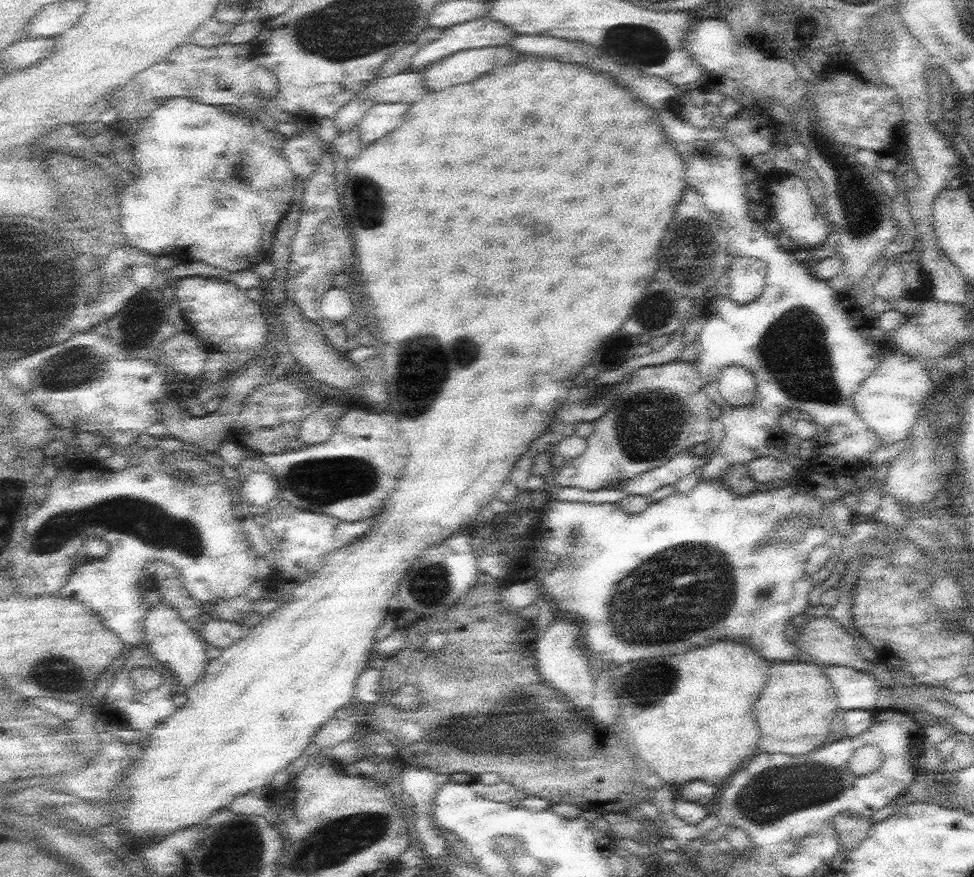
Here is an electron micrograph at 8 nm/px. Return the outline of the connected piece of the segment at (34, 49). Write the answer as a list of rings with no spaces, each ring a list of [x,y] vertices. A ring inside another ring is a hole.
[[[55,37],[20,40],[4,50],[4,54],[2,54],[4,70],[20,70],[20,68],[38,64],[40,60],[44,60],[46,56],[53,53],[54,47]]]

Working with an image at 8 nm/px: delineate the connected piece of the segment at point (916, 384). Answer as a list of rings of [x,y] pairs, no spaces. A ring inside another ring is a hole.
[[[888,342],[882,343],[881,359],[876,370],[862,383],[853,396],[856,412],[880,437],[882,447],[900,442],[918,420],[924,403],[935,392],[935,382],[929,368],[908,355],[900,355]]]

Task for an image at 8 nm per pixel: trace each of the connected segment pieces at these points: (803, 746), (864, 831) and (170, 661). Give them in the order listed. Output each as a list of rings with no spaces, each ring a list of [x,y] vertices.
[[[775,662],[770,666],[770,680],[756,704],[756,716],[762,730],[758,748],[770,754],[808,754],[830,735],[832,718],[839,710],[836,692],[822,665],[812,662]]]
[[[838,814],[834,818],[834,829],[839,837],[838,846],[842,846],[844,852],[856,850],[860,843],[868,836],[874,822],[872,817],[862,818],[847,814]]]
[[[168,603],[151,605],[145,618],[144,643],[150,654],[158,662],[162,662],[172,675],[178,678],[177,683],[186,687],[187,690],[200,682],[210,661],[206,654],[207,644],[202,635],[183,620],[178,609]]]

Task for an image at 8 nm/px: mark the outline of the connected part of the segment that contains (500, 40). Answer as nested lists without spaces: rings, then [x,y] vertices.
[[[486,16],[445,29],[440,38],[426,43],[411,58],[410,71],[424,71],[432,63],[463,50],[511,44],[517,32],[509,26]]]

